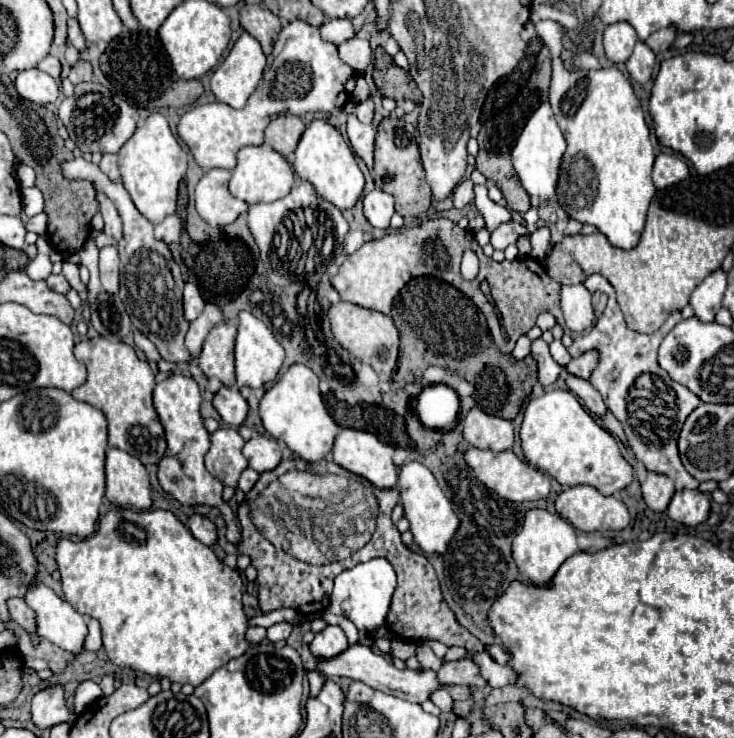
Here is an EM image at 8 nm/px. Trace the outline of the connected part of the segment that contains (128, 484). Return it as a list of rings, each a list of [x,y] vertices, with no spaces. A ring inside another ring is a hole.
[[[107,449],[107,501],[115,507],[151,509],[149,473],[139,459],[133,459],[121,449]]]

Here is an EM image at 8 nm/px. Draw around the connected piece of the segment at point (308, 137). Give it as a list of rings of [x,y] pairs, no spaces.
[[[315,119],[301,135],[301,141],[293,153],[293,169],[301,179],[309,181],[315,187],[319,197],[333,203],[339,211],[353,209],[365,187],[363,173],[355,161],[351,147],[333,125],[321,119]]]

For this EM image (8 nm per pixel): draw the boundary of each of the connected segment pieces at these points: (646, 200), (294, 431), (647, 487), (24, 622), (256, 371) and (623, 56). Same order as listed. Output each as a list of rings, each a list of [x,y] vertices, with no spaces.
[[[539,21],[535,27],[537,27],[537,35],[551,51],[553,79],[549,87],[549,103],[557,119],[557,125],[561,127],[561,133],[567,141],[567,151],[561,161],[561,175],[557,183],[557,201],[571,219],[595,225],[613,247],[633,249],[639,243],[641,231],[645,227],[645,215],[655,195],[655,185],[651,181],[655,153],[649,141],[649,127],[645,123],[641,103],[635,97],[631,83],[617,67],[599,69],[599,71],[585,71],[585,69],[573,73],[565,71],[559,59],[561,53],[559,45],[563,45],[561,25],[555,21]]]
[[[291,365],[285,375],[279,377],[279,381],[263,395],[259,413],[263,427],[271,433],[271,437],[285,441],[285,445],[307,463],[325,459],[333,449],[335,435],[339,433],[337,423],[323,405],[319,379],[305,365]]]
[[[647,473],[645,483],[641,485],[643,489],[643,499],[647,503],[649,509],[657,511],[657,513],[665,513],[667,505],[675,493],[675,485],[669,477],[659,475],[659,473]]]
[[[9,599],[9,615],[11,615],[11,621],[15,621],[23,631],[29,633],[31,637],[31,643],[37,647],[39,645],[39,639],[37,639],[37,619],[35,619],[35,613],[29,609],[29,605],[23,601],[23,599]]]
[[[249,311],[239,313],[239,333],[237,333],[237,345],[235,345],[235,369],[237,369],[237,385],[239,387],[253,387],[259,389],[265,383],[271,383],[277,379],[277,373],[283,365],[285,351],[279,345],[279,341],[273,337],[273,333],[267,329],[267,325],[251,315]]]
[[[613,23],[603,33],[603,45],[607,59],[613,63],[625,63],[639,41],[635,29],[629,23]]]

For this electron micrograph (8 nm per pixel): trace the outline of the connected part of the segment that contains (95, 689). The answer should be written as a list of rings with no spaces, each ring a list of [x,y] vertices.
[[[85,681],[85,685],[79,685],[79,689],[75,693],[75,713],[79,715],[89,703],[97,701],[101,695],[103,695],[101,687],[93,681]]]

